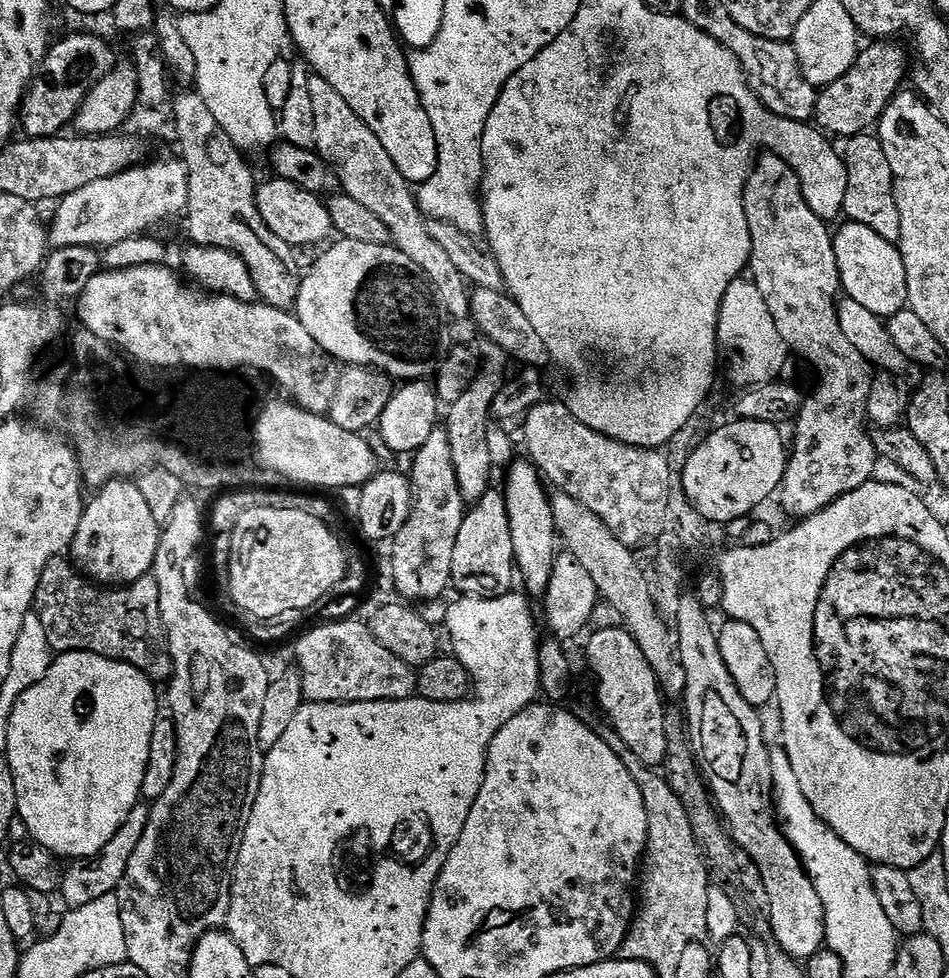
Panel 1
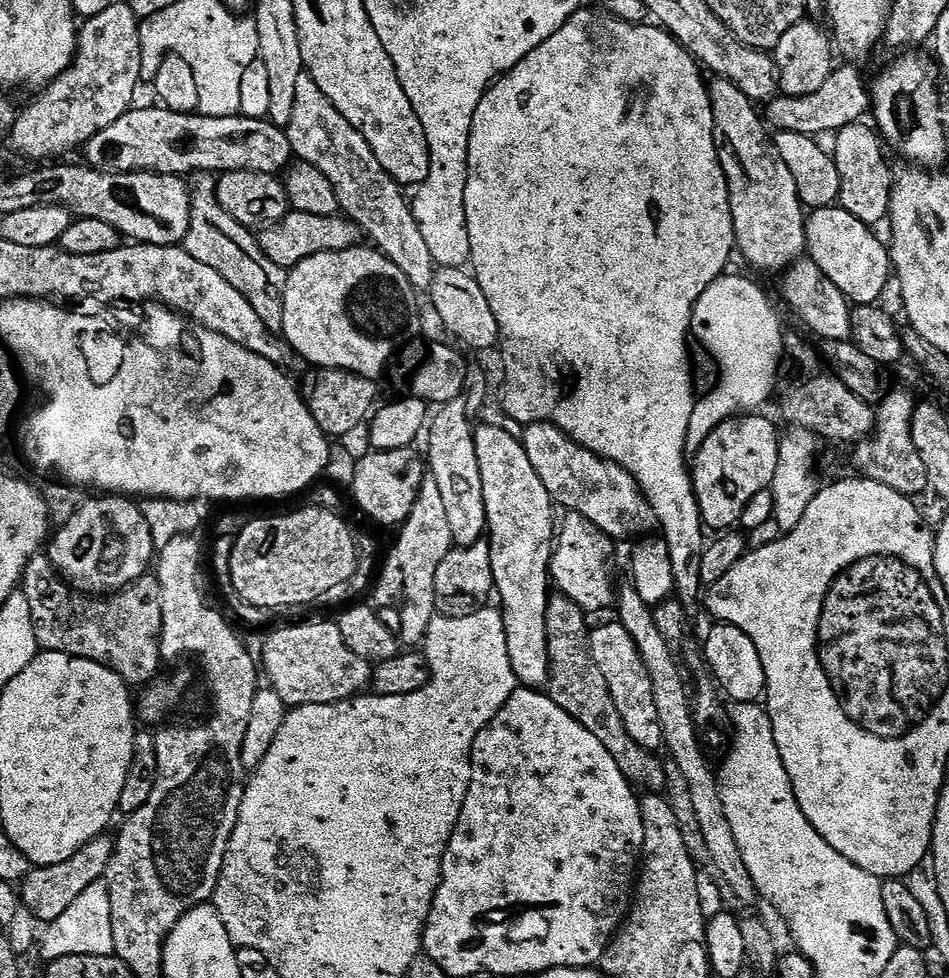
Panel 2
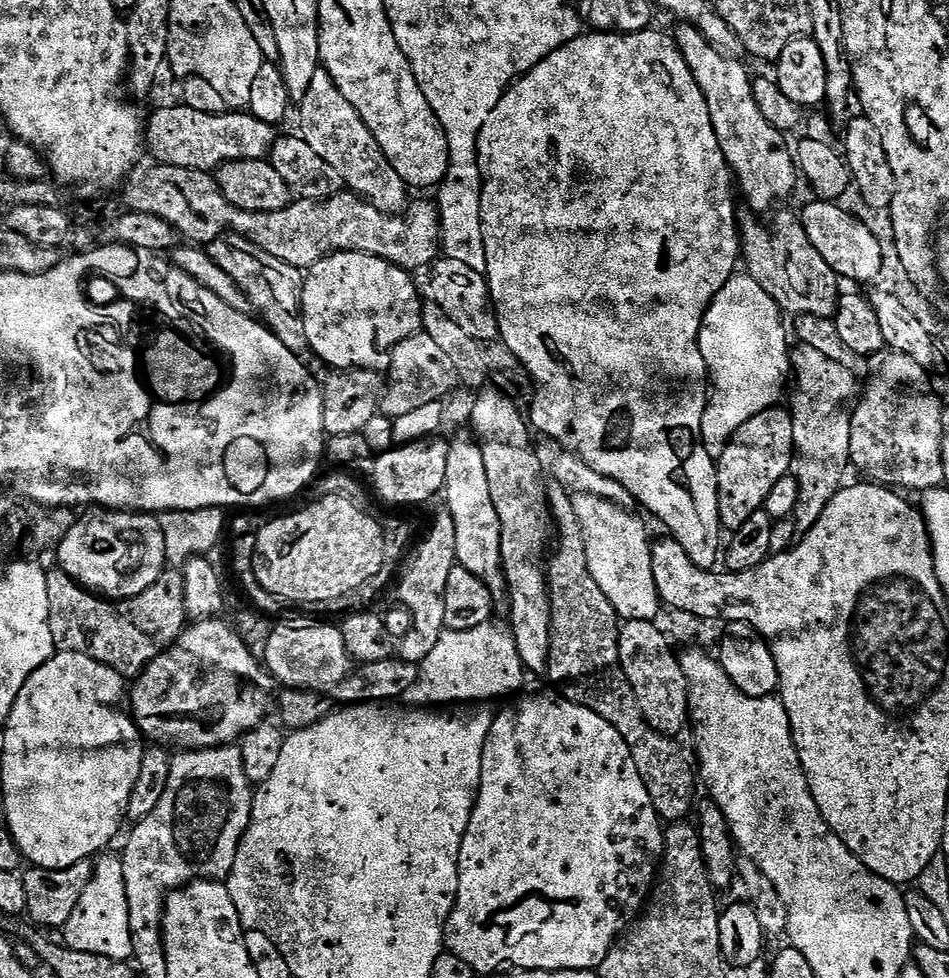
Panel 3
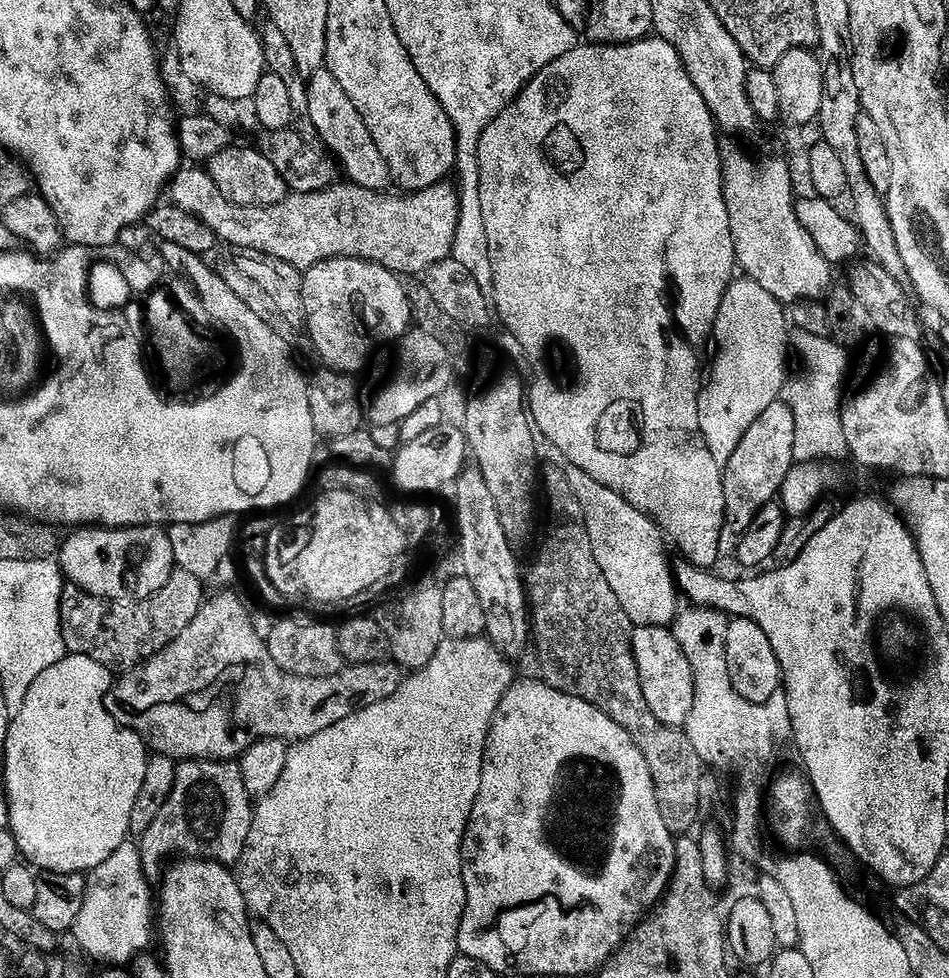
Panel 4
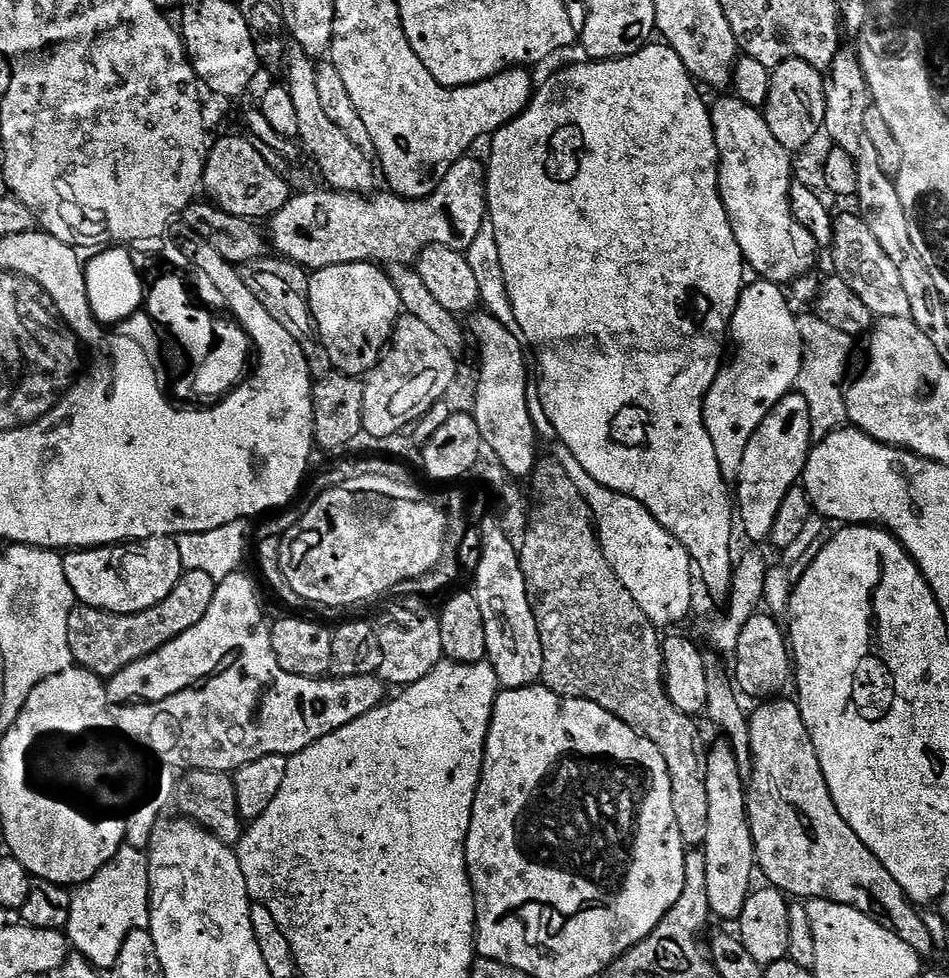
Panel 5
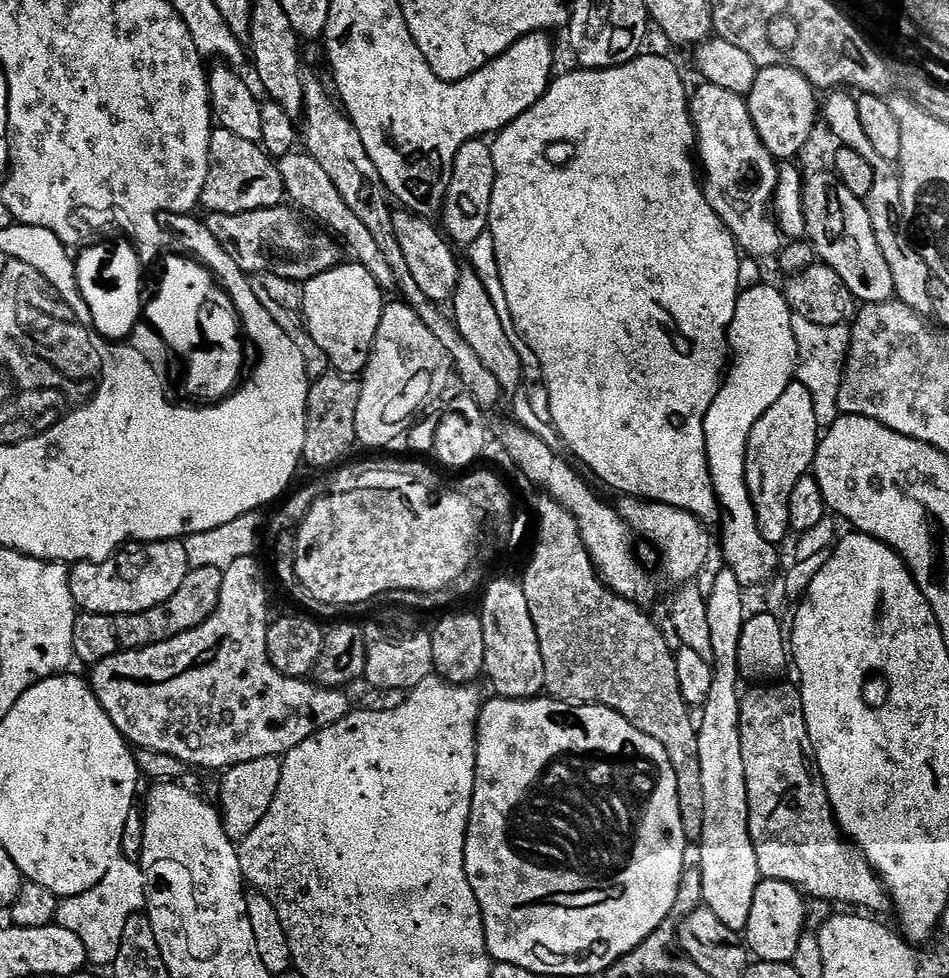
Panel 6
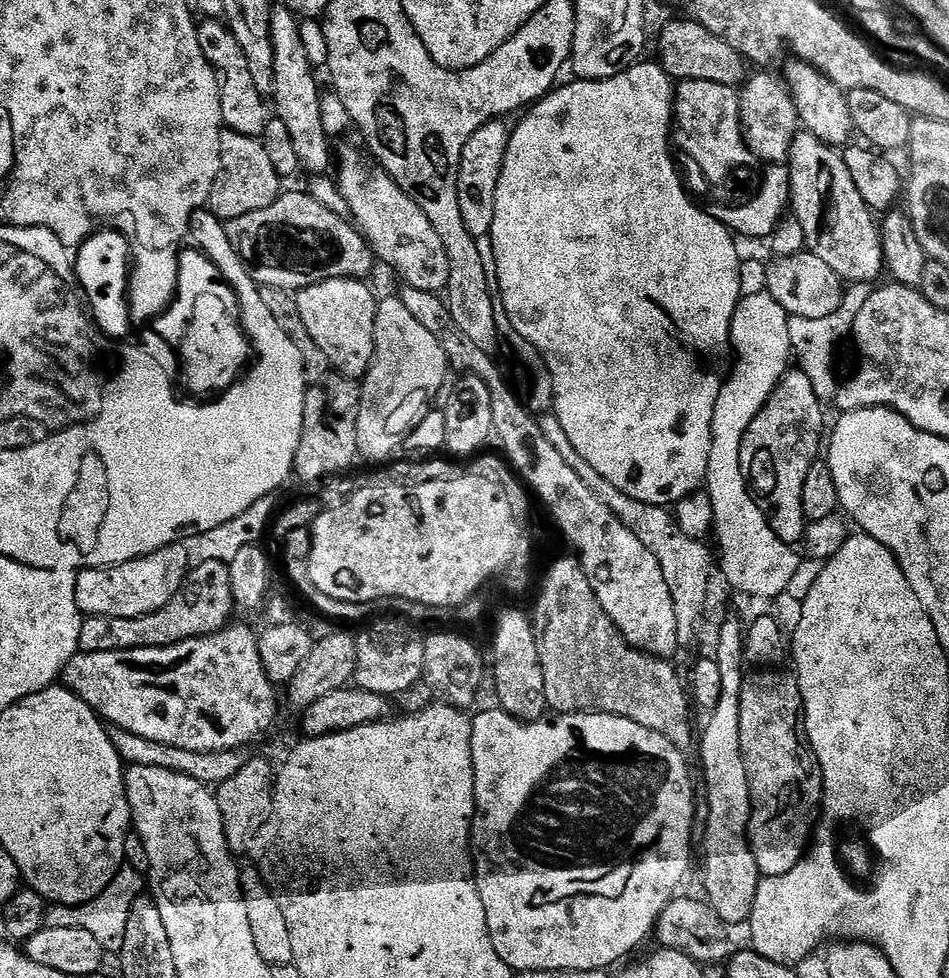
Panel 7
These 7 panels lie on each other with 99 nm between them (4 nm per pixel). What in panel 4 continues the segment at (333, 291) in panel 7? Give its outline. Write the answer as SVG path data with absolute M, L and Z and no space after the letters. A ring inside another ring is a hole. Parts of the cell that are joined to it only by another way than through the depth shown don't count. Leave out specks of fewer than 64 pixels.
M327 260L315 264L303 273L300 294L307 335L312 335L317 354L333 372L359 373L376 344L399 341L414 324L401 277L368 260Z

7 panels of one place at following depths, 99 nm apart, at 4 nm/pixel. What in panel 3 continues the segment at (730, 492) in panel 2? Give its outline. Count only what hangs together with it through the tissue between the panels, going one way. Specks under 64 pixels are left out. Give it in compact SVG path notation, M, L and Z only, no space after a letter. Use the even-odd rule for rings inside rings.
M787 407L768 408L750 418L730 438L726 450L716 460L718 478L718 514L720 527L735 530L756 511L763 509L770 490L783 476L789 475L794 451L794 422Z

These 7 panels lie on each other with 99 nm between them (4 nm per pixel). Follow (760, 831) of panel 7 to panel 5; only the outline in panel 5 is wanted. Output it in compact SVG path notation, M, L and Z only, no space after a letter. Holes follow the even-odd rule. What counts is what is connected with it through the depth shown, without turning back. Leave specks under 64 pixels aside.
M768 698L756 709L751 710L749 724L750 750L752 751L753 774L746 781L746 799L748 802L748 825L752 831L752 845L756 848L756 866L759 875L764 875L769 885L779 888L792 898L810 900L829 900L842 906L850 906L862 914L872 916L874 922L886 926L906 946L910 946L922 958L928 958L932 952L932 932L928 924L919 916L917 905L908 899L908 895L898 886L898 882L878 862L878 858L850 830L846 818L838 814L814 742L802 722L799 703L789 698Z

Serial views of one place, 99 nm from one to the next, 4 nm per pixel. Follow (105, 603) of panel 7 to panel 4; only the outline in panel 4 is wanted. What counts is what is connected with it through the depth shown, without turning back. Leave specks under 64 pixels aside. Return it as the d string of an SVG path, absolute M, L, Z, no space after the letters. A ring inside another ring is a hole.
M84 526L73 532L76 533L68 541L59 545L58 563L75 587L103 600L124 600L131 596L137 600L150 598L170 582L170 574L177 567L170 538L163 527Z

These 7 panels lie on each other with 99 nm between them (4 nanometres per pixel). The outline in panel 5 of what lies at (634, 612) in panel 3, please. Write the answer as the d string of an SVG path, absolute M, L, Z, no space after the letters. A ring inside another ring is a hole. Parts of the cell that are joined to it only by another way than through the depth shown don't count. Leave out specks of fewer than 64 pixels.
M558 442L554 446L550 458L558 462L570 482L577 487L578 494L587 502L604 557L634 602L658 630L665 630L669 625L682 621L692 608L694 592L691 582L694 580L694 565L689 552L665 530L644 504L602 486L584 471L566 445Z

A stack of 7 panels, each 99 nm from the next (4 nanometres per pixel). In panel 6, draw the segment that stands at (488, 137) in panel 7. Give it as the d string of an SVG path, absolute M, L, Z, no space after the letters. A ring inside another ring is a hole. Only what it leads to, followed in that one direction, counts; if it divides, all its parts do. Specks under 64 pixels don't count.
M483 139L466 142L466 146L462 146L462 150L458 150L458 158L454 162L454 174L442 209L443 215L448 215L447 235L457 245L460 243L463 246L469 246L483 232L488 231L490 198L494 194L495 181L496 171L492 165L491 143L485 142Z

